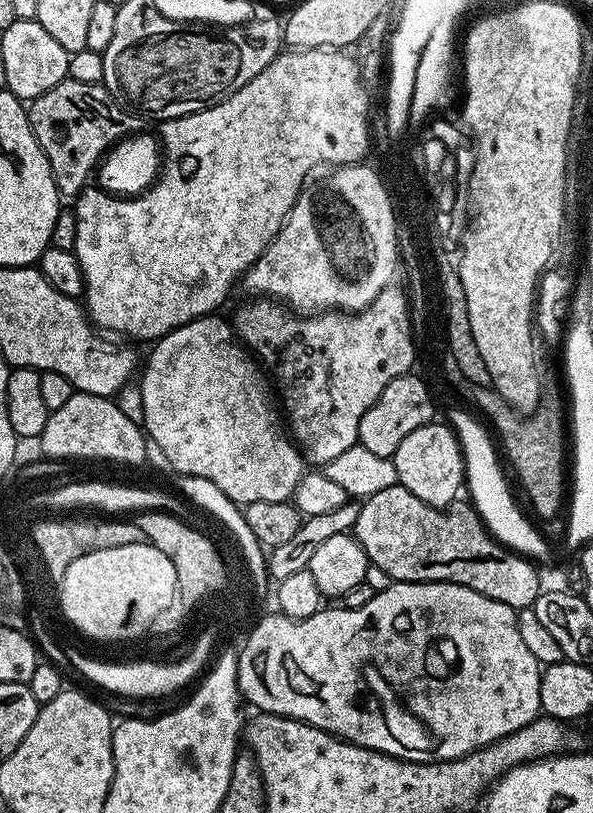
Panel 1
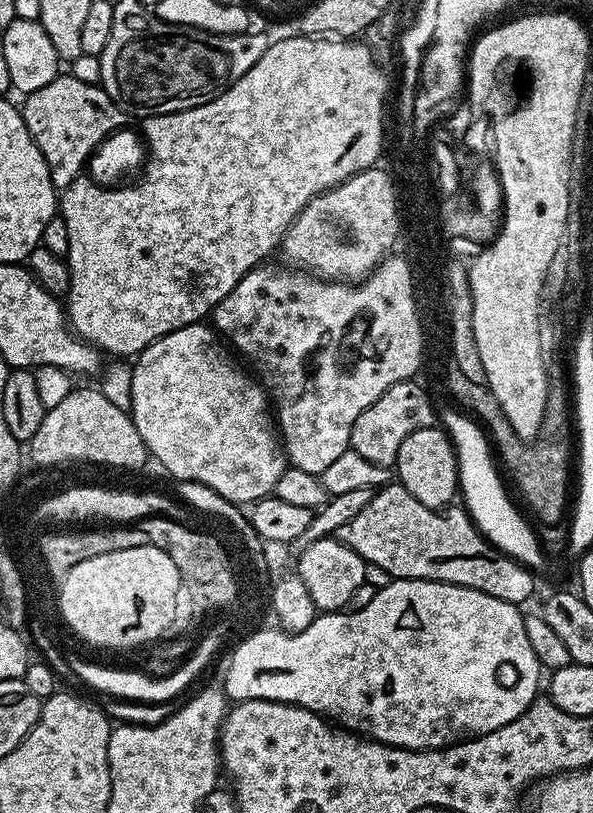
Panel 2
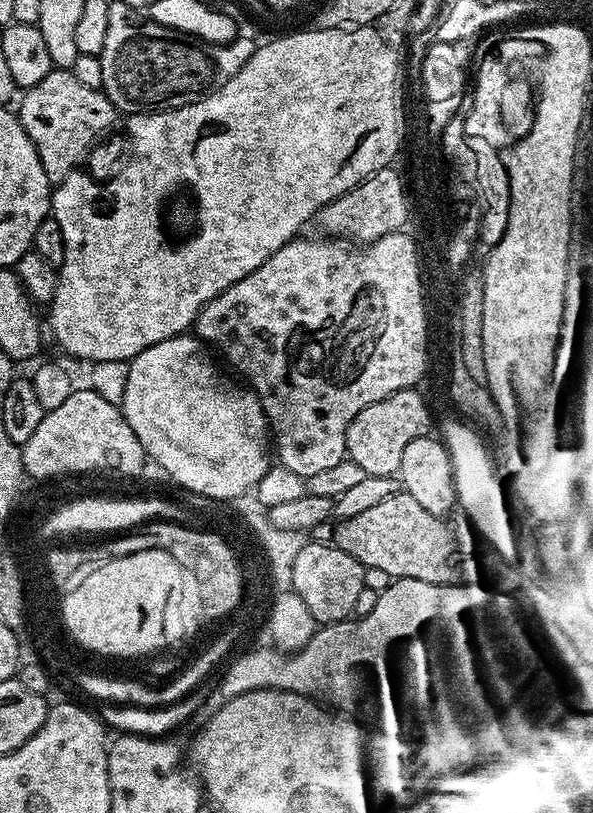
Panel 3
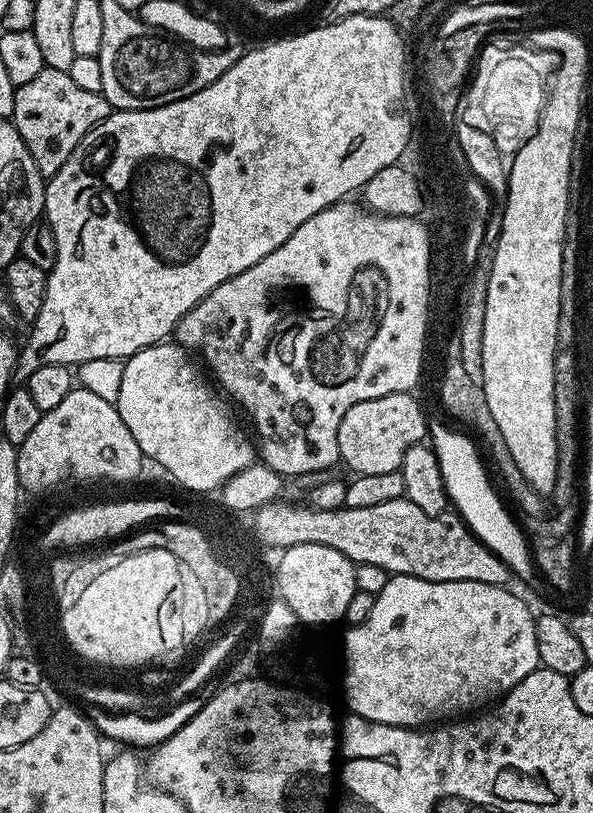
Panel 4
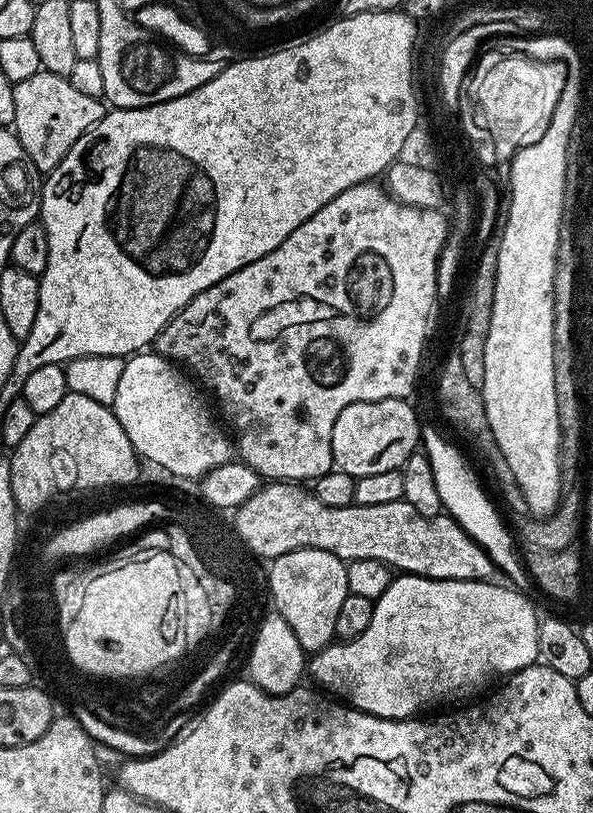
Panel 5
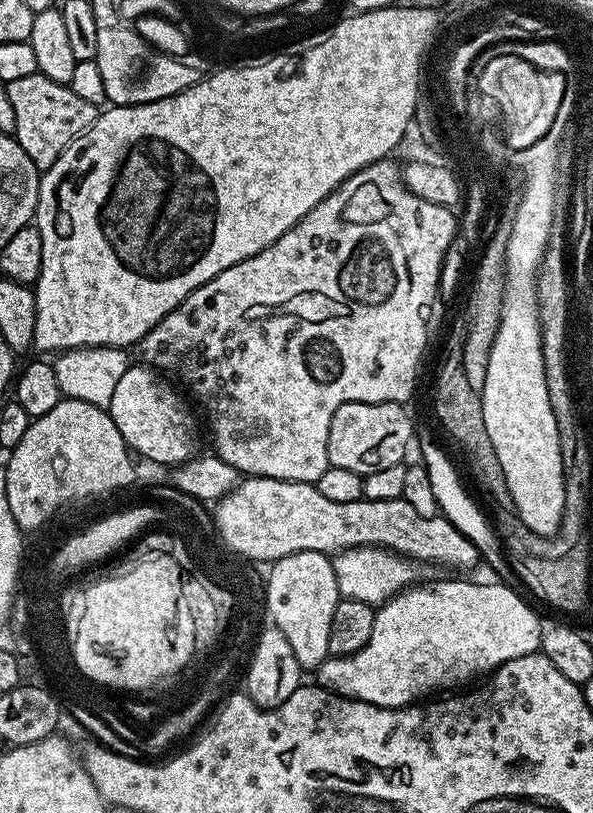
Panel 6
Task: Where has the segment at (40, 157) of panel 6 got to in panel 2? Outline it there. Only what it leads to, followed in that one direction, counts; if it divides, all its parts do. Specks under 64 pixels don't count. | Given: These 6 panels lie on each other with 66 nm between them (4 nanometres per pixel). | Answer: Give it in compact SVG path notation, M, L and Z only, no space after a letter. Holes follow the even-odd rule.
M70 74L57 76L50 86L34 90L23 97L22 115L30 138L38 146L56 189L63 190L85 171L92 153L109 135L125 127L125 109L107 96L100 84L78 82Z

